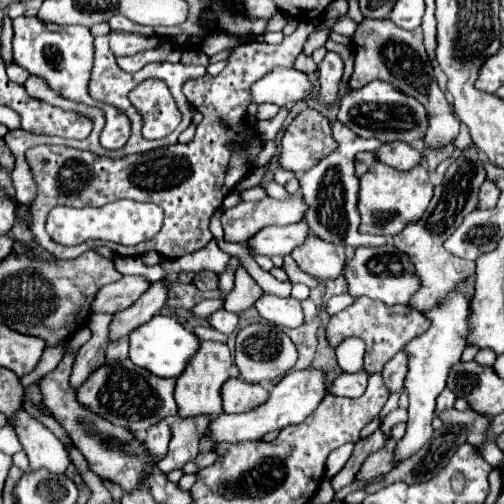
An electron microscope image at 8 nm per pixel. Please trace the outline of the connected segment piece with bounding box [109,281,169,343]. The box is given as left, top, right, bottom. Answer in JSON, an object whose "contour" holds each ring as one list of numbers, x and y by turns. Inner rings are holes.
{"contour":[[161,281,151,283,151,287,141,295,139,301,113,315,109,327,109,343,127,337,135,327,147,323,155,313,159,313,165,307,167,299,169,299,169,287]]}

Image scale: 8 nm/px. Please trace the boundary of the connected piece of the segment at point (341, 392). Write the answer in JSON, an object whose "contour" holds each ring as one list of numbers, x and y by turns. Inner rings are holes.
{"contour":[[361,371,357,375,353,373,341,373,333,383,331,387,327,389,327,393,331,395,337,395,337,397,361,397,365,393,365,387,367,387,367,373]]}

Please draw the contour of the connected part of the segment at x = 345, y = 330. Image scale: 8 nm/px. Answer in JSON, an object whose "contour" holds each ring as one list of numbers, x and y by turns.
{"contour":[[367,297,355,299,355,303,341,313,333,315,327,323,325,335,329,341,329,347,339,347,343,339,347,337,359,337,365,341,365,371,371,375,375,371,381,371,383,365,401,349,405,347,415,335,421,335,427,331,427,319,423,319,421,311,415,311,409,305,385,305]]}

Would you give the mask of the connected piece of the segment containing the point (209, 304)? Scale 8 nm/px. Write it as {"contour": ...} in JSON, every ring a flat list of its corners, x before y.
{"contour":[[205,299,205,301,201,301,199,305,193,307,193,313,195,313,195,317,209,317,215,311,219,311,221,307,223,307,221,299]]}

